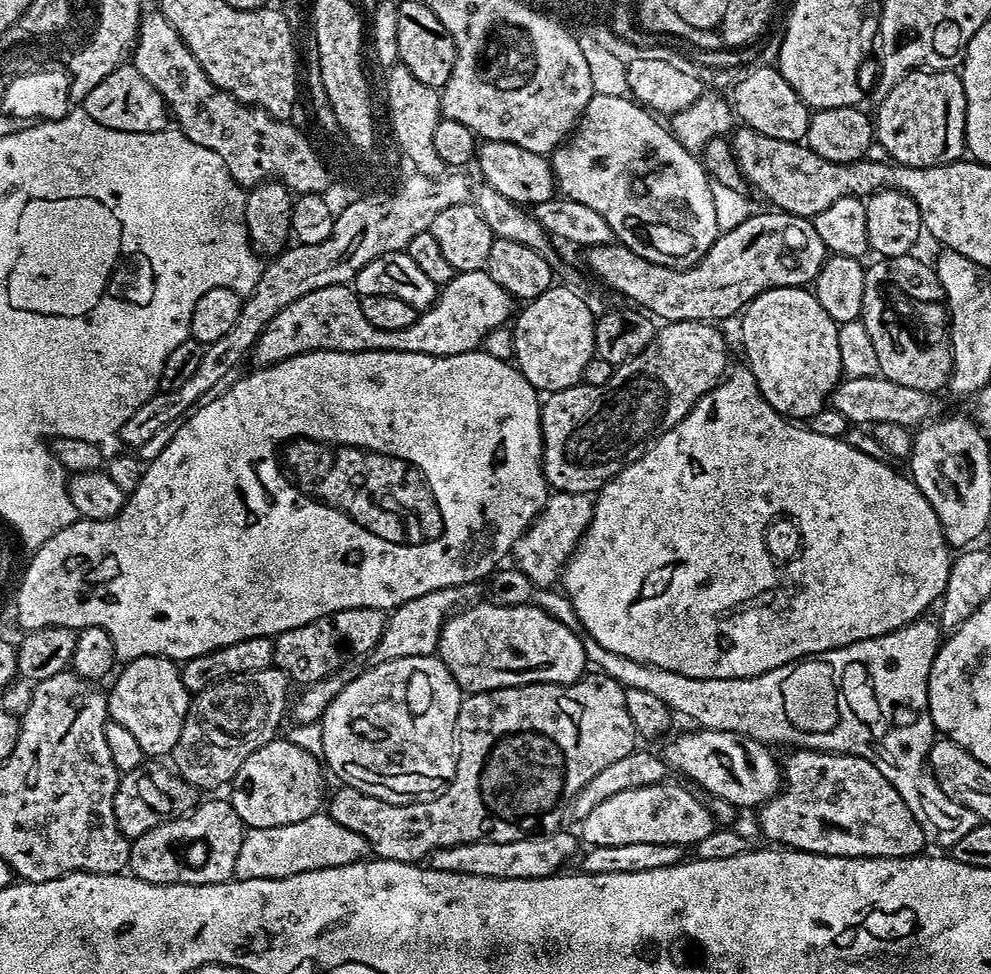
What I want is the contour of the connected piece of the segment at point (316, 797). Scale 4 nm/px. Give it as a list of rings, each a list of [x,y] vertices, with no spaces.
[[[283,738],[271,740],[266,746],[254,750],[254,754],[242,762],[238,774],[232,779],[232,809],[248,828],[285,828],[317,815],[326,791],[325,773],[321,761],[317,757],[316,760],[300,744],[291,744]]]

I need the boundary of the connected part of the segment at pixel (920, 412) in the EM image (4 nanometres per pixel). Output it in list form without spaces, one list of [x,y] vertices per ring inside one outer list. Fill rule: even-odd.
[[[882,375],[870,378],[849,376],[841,379],[832,391],[830,407],[844,415],[849,425],[868,426],[878,422],[898,422],[903,428],[911,429],[912,424],[923,425],[933,415],[932,400],[934,400],[933,393],[914,390],[911,386],[902,386],[898,382],[890,382]]]

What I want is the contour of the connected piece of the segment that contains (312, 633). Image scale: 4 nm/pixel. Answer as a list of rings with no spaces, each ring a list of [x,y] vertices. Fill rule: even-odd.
[[[351,608],[331,612],[329,616],[306,622],[294,630],[286,630],[275,637],[273,665],[287,674],[293,685],[307,686],[327,676],[334,676],[341,668],[355,665],[355,660],[371,657],[374,646],[382,638],[388,617],[383,608]]]

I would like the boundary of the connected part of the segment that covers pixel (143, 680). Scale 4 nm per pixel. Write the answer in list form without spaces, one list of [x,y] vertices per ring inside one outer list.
[[[141,654],[115,673],[111,681],[112,689],[107,689],[111,723],[126,726],[126,730],[130,730],[130,734],[138,741],[138,746],[142,746],[145,757],[167,757],[178,742],[178,734],[182,734],[190,707],[190,694],[182,682],[180,669],[177,661],[165,656]]]

